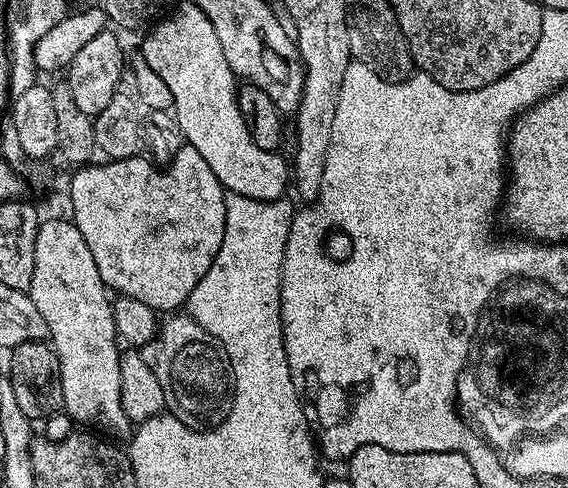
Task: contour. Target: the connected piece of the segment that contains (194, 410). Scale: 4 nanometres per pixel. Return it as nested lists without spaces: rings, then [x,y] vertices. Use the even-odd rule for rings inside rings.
[[[171,315],[158,326],[152,340],[142,345],[141,352],[145,363],[153,367],[157,383],[161,383],[165,409],[171,416],[185,423],[185,427],[200,431],[214,429],[226,419],[235,398],[232,354],[212,333],[202,329],[191,317]]]

